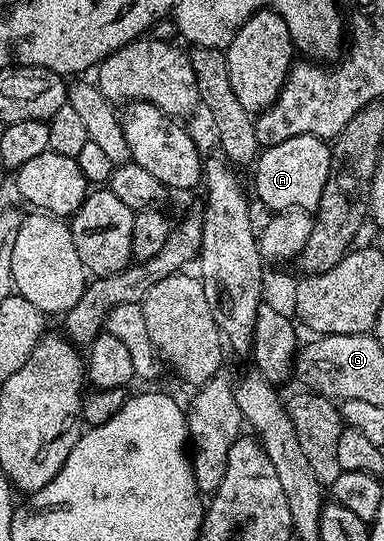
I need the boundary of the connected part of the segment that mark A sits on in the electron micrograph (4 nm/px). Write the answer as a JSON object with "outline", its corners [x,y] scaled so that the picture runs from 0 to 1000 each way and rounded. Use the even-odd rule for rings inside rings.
{"outline":[[[779,248],[727,262],[727,270],[688,275],[664,298],[659,348],[703,386],[703,394],[823,386],[841,366],[841,344],[867,322],[867,277],[849,261],[810,248]],[[669,311],[669,312],[667,312]]]}

